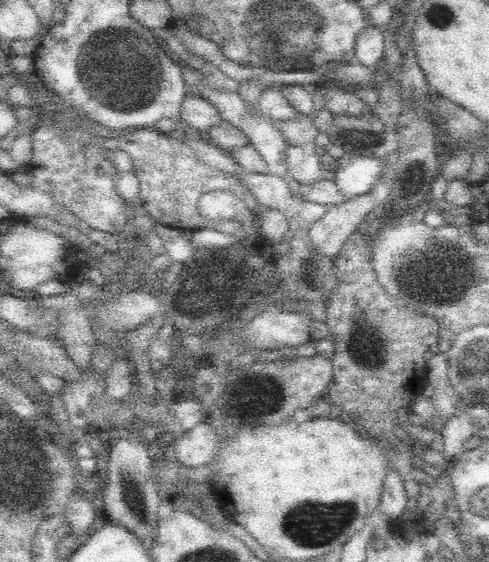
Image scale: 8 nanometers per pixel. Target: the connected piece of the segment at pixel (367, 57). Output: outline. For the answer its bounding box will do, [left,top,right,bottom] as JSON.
[350,19,384,67]

